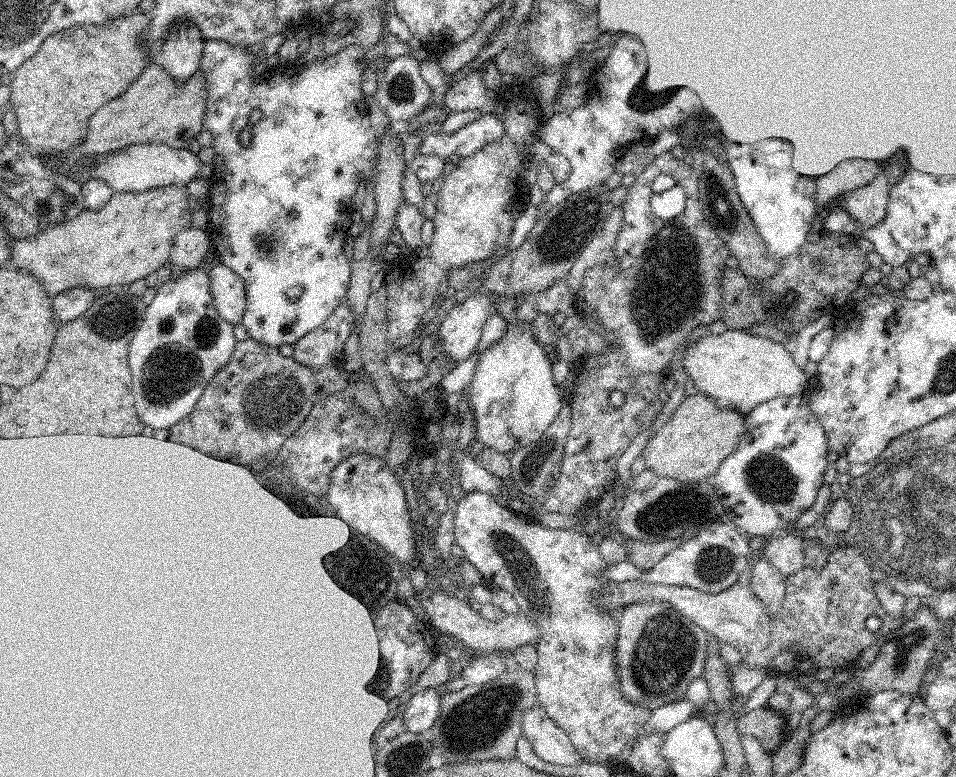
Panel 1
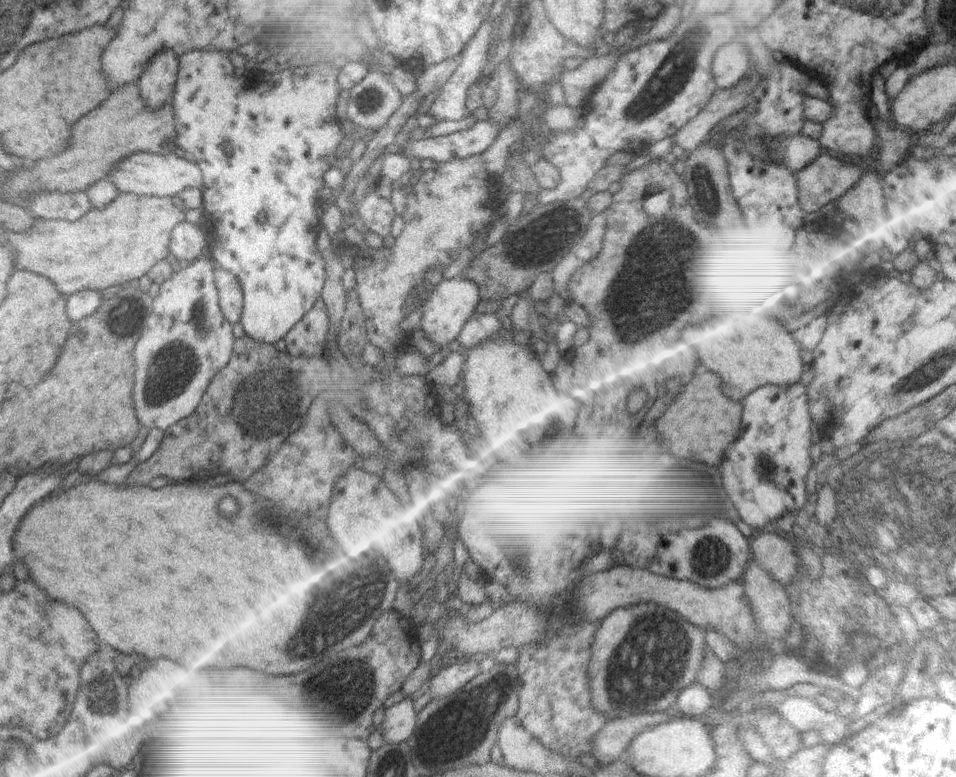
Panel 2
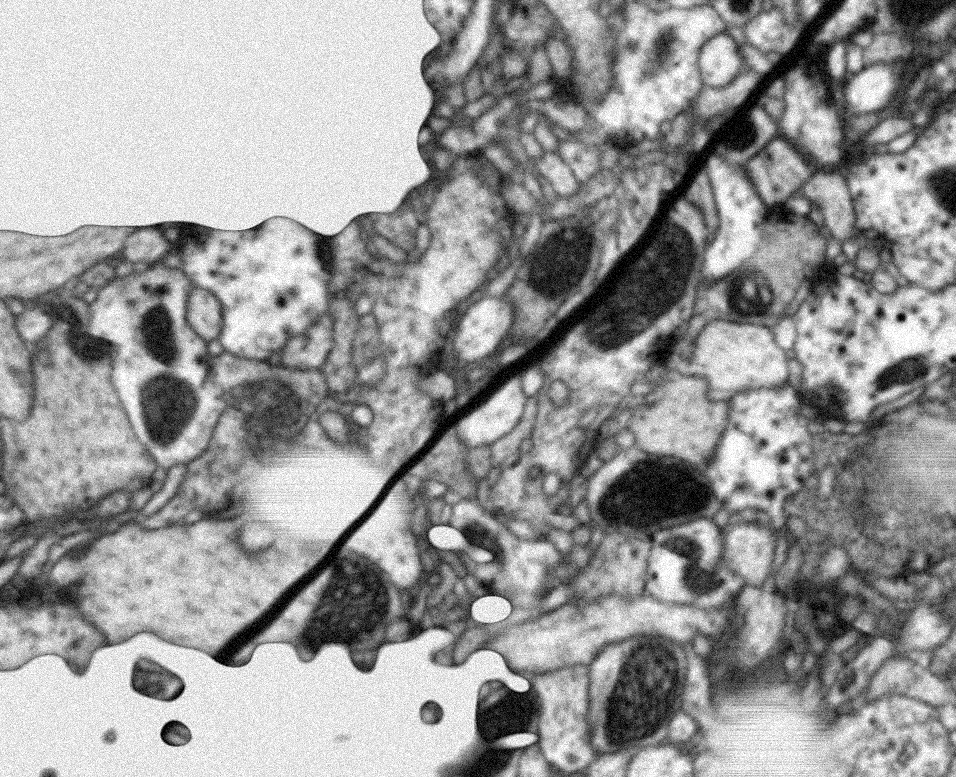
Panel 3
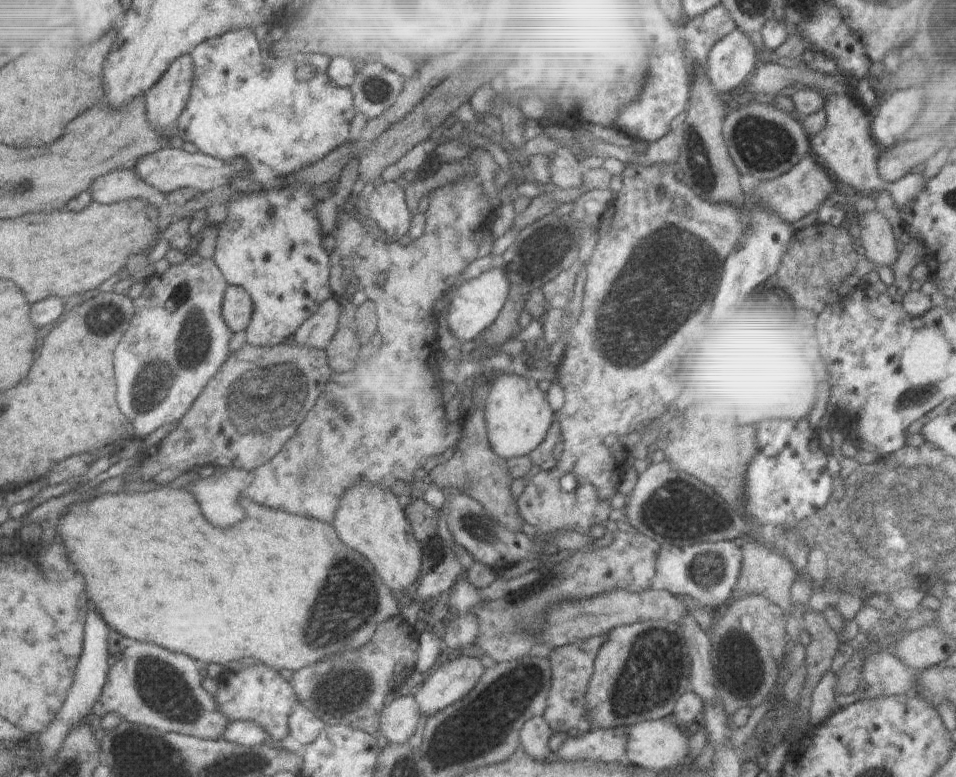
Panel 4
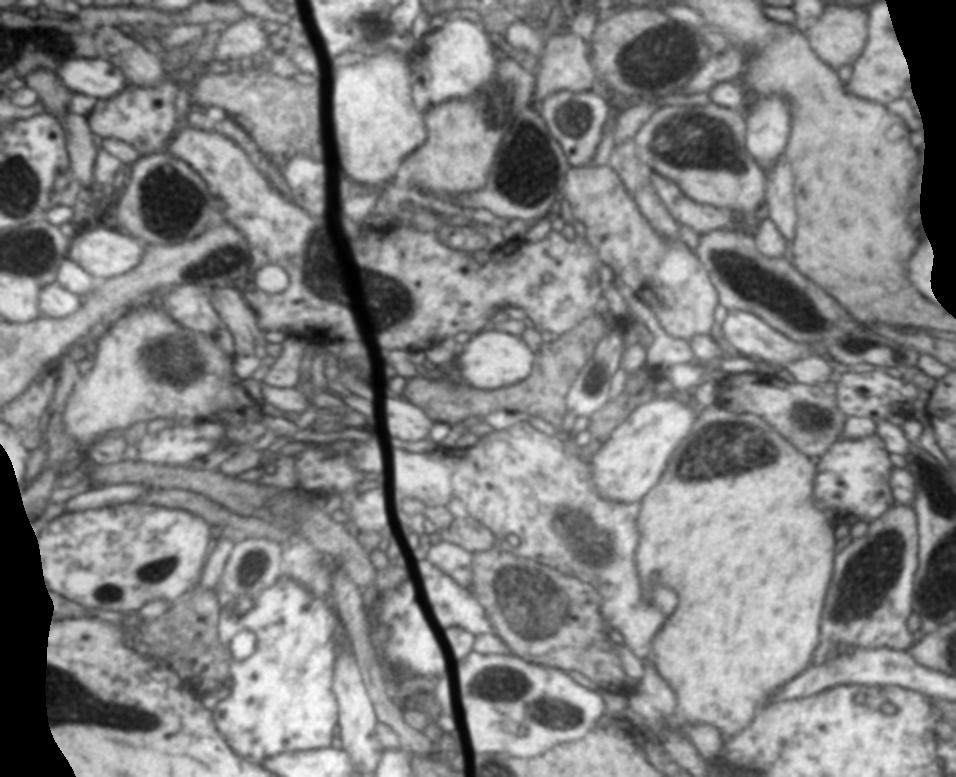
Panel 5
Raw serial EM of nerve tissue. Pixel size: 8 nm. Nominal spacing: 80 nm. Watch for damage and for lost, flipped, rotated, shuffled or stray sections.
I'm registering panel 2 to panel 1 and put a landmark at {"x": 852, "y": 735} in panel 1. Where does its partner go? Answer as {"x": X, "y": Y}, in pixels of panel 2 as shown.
{"x": 888, "y": 745}

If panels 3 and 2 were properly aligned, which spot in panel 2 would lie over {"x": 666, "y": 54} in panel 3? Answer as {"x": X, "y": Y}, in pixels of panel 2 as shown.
{"x": 678, "y": 70}

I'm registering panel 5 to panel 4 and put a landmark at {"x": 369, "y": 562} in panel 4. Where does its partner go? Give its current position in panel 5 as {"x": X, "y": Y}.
{"x": 663, "y": 453}

